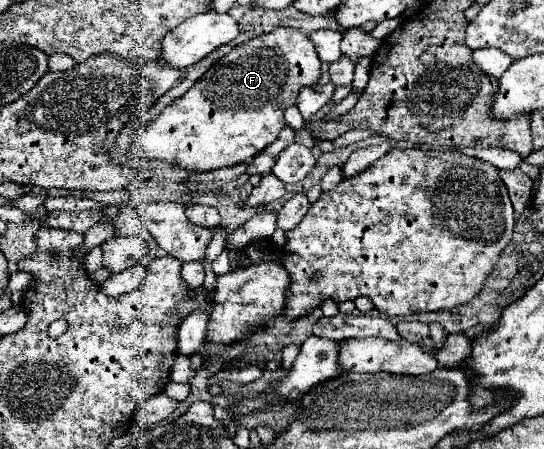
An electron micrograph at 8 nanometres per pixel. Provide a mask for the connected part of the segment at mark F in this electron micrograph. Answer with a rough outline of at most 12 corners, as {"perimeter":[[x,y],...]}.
{"perimeter":[[307,34],[235,46],[133,136],[133,160],[255,158],[321,78]]}

